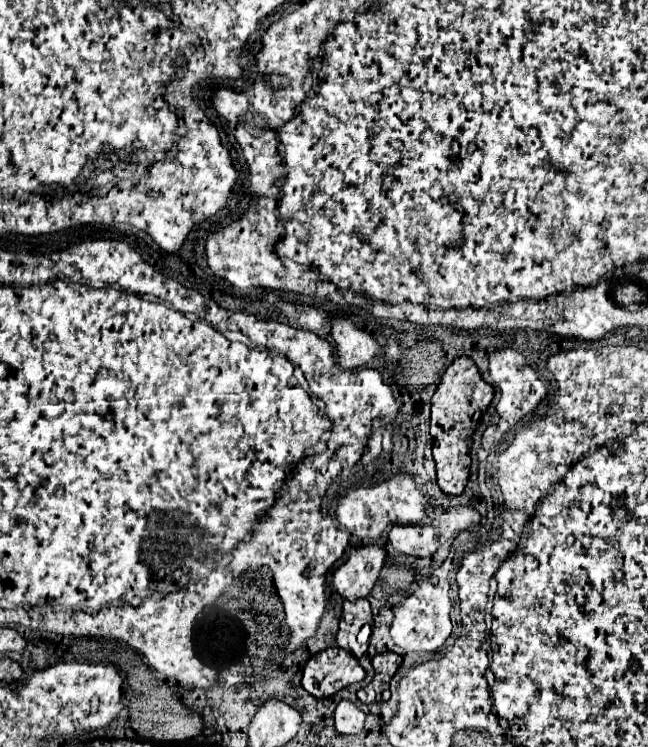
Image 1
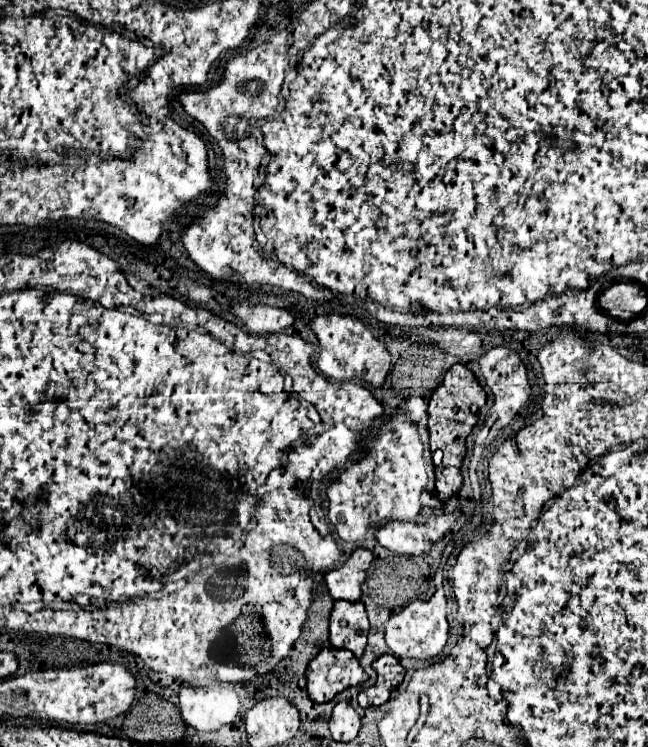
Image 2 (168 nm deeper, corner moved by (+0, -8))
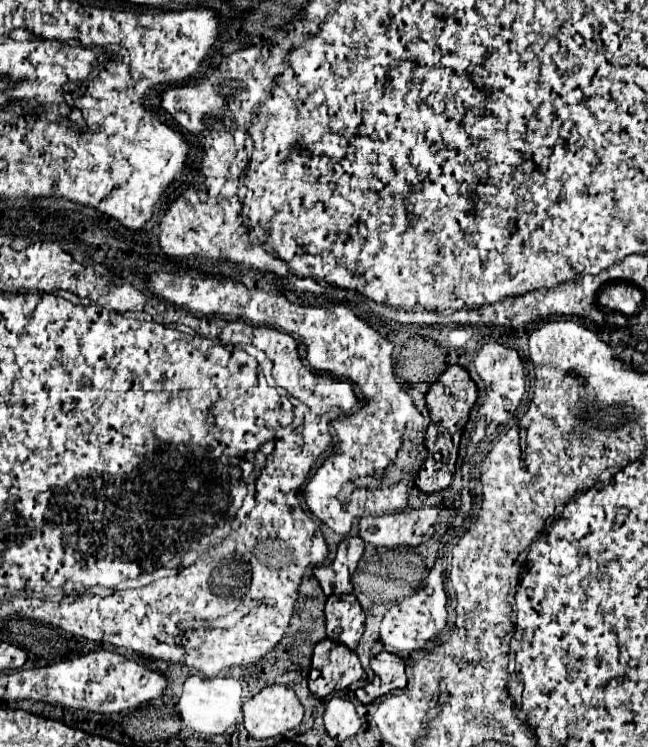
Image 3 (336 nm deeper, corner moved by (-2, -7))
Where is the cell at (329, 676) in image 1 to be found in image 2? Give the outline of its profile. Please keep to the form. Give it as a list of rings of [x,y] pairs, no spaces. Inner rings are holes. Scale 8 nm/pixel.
[[[322,649],[308,665],[308,695],[314,703],[332,701],[352,685],[362,685],[368,675],[348,649]]]

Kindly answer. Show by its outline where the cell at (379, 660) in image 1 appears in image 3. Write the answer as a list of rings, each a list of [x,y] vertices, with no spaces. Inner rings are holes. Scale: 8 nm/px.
[[[380,652],[370,660],[370,666],[374,670],[374,680],[355,692],[362,704],[367,705],[377,697],[388,694],[390,690],[403,689],[406,686],[404,660],[398,654]]]

